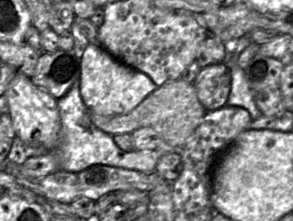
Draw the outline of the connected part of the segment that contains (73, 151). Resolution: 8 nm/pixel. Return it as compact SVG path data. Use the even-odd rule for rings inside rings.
M78 78L69 91L57 99L57 106L61 121L61 142L56 149L59 154L61 171L80 172L92 165L102 164L107 166L137 170L143 173L155 171L158 160L166 153L181 154L182 146L171 146L163 143L155 150L121 150L114 142L113 136L97 128L91 121L89 109L84 104L80 94L80 78Z

